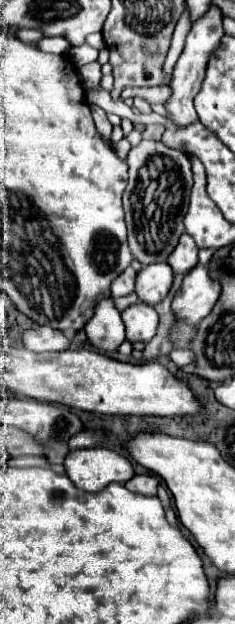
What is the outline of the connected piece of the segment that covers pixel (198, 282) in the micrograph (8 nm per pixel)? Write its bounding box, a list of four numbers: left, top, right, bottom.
[173,264,219,324]

